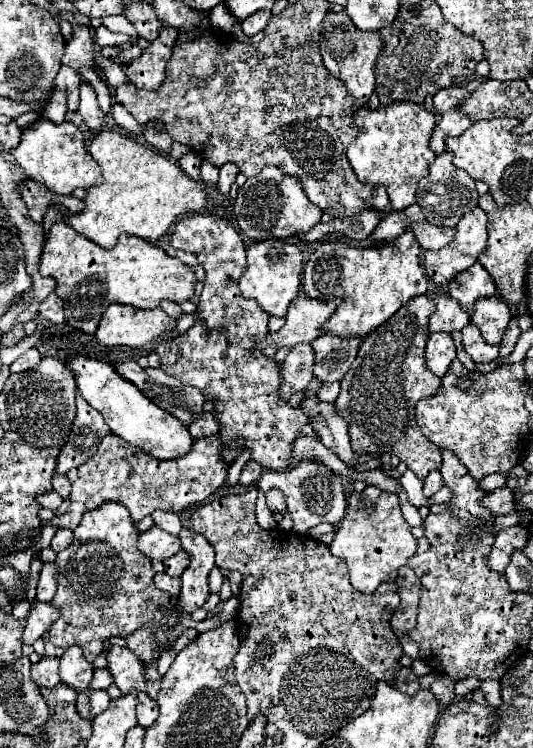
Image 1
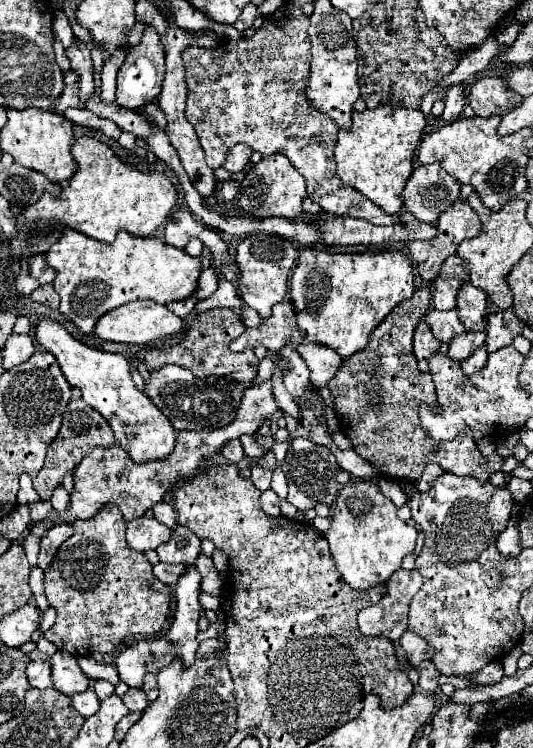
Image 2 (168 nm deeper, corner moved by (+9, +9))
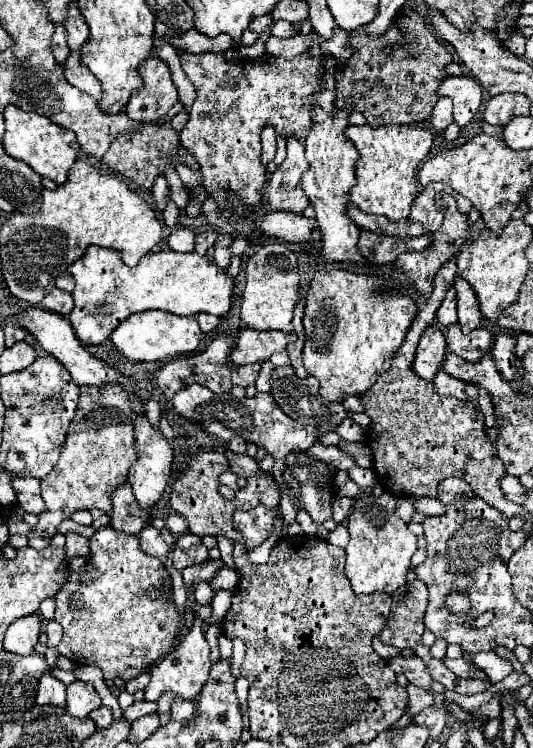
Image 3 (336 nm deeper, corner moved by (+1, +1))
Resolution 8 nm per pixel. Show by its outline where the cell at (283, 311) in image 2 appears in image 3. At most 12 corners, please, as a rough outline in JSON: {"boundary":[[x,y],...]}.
{"boundary":[[241,329],[233,365],[261,363],[295,333]]}

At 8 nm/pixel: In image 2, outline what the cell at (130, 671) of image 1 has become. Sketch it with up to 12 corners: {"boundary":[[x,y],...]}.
{"boundary":[[187,565],[175,585],[175,615],[157,639],[123,643],[119,679],[141,687],[143,675],[199,647],[201,575]]}

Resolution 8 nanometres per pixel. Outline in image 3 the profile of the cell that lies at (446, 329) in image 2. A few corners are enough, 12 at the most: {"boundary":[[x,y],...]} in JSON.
{"boundary":[[449,325],[447,347],[473,363],[491,355],[493,333],[479,327],[465,335]]}

